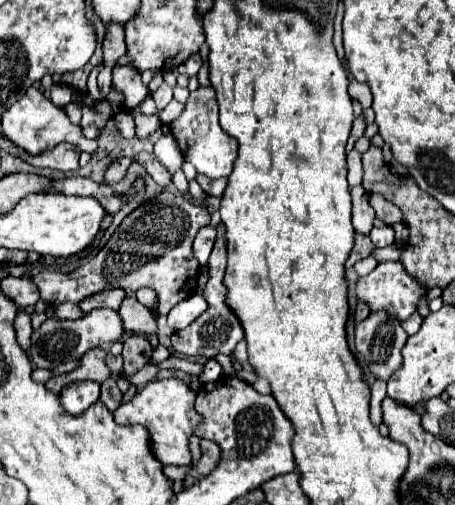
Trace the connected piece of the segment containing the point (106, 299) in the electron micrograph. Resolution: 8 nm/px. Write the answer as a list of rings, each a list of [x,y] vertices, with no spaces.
[[[110,289],[110,291],[102,291],[98,295],[92,295],[90,299],[84,299],[80,303],[80,309],[84,313],[90,313],[92,309],[100,309],[100,307],[110,307],[110,309],[118,311],[124,299],[126,299],[126,293],[122,289]]]

